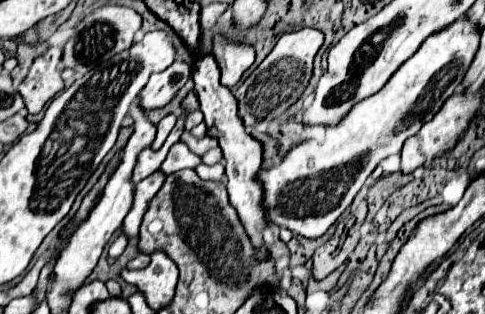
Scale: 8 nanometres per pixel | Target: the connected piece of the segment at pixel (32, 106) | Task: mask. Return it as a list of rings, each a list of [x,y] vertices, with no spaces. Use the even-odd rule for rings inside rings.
[[[57,47],[49,49],[33,61],[27,79],[19,85],[27,113],[39,113],[51,99],[55,99],[63,91],[61,69],[61,49]]]

